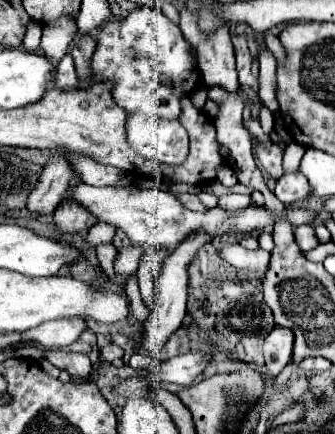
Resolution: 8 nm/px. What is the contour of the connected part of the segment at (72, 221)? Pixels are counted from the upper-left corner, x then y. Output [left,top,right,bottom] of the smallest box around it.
[53,196,97,234]

